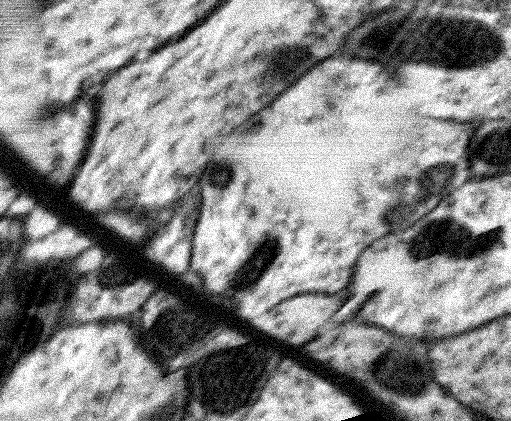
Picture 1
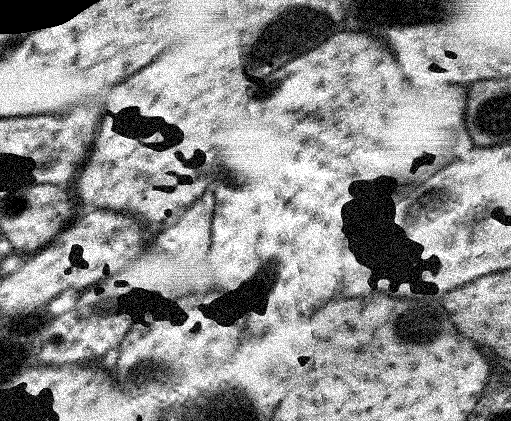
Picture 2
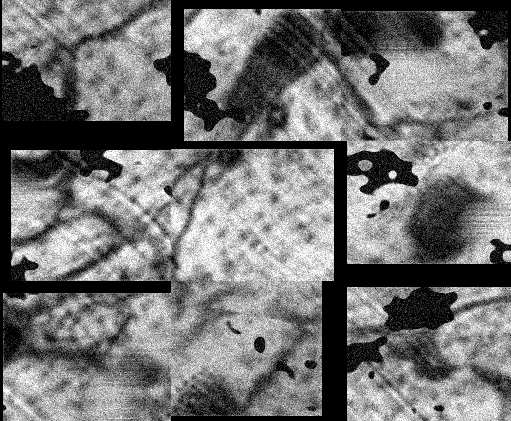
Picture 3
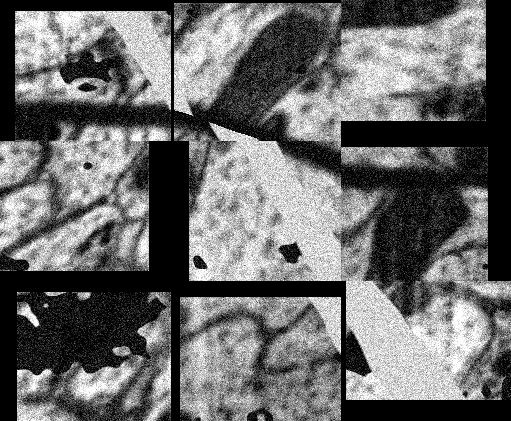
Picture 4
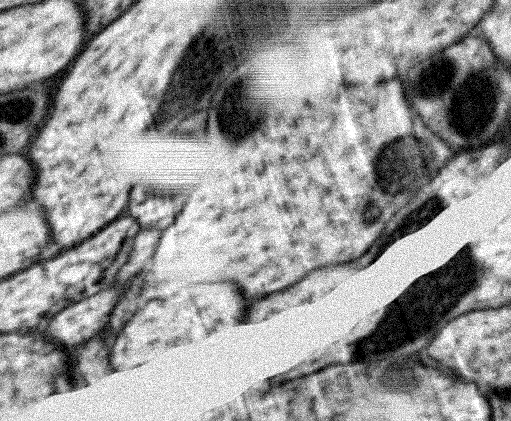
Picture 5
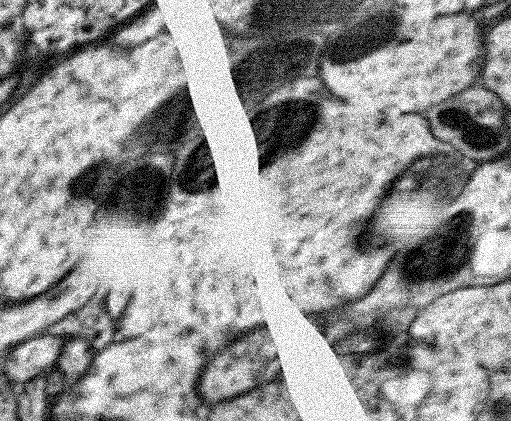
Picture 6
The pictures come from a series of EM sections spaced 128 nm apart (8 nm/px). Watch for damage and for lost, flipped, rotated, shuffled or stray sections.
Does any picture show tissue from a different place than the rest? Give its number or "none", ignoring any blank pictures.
none

